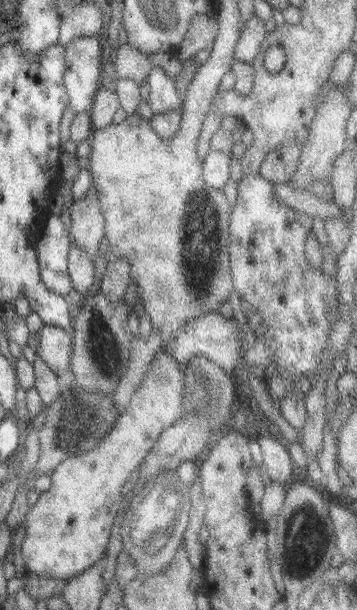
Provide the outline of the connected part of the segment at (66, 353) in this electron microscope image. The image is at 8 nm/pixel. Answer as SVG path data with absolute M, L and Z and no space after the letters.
M43 326L38 330L37 347L34 352L48 369L56 375L58 386L73 387L74 376L69 366L71 333L55 326Z

